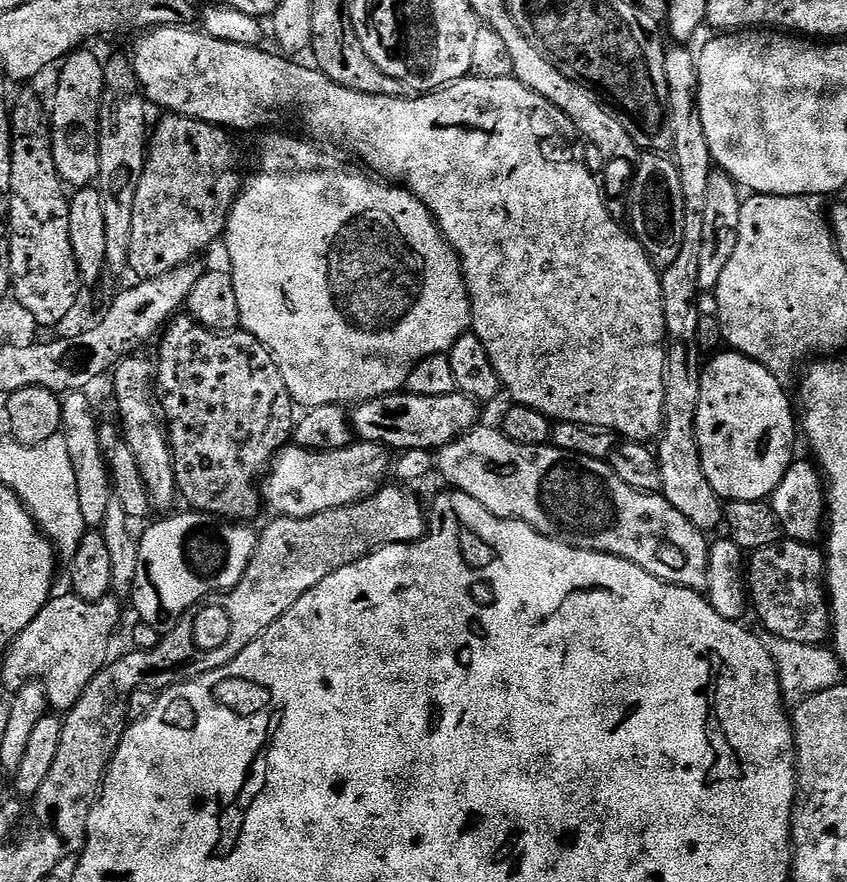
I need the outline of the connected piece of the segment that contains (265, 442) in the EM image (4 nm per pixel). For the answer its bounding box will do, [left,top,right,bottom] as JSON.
[154,314,294,522]

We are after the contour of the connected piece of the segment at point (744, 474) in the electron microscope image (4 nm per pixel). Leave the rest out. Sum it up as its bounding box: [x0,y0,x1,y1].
[696,350,798,501]

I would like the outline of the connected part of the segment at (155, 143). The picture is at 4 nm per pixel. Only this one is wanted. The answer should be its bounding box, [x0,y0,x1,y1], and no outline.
[128,114,242,278]

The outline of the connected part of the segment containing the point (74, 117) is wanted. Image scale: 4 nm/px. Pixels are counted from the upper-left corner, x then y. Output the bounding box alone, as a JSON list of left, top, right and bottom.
[50,46,105,189]

